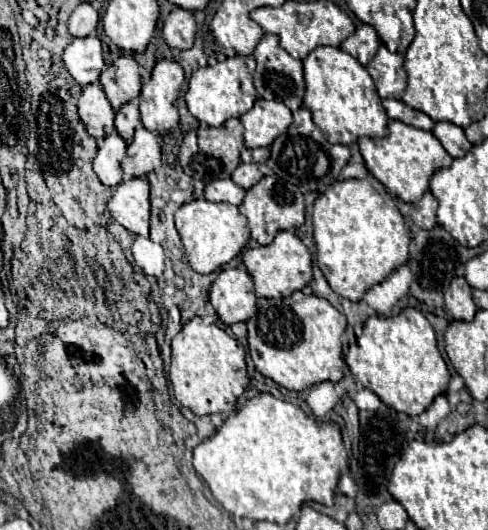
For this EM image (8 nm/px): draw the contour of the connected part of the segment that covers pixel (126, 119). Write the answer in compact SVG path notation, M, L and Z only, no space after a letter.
M127 102L123 104L119 110L117 110L117 116L115 116L115 128L117 132L129 142L133 138L133 132L135 132L135 126L139 124L139 108L137 108L137 102Z

